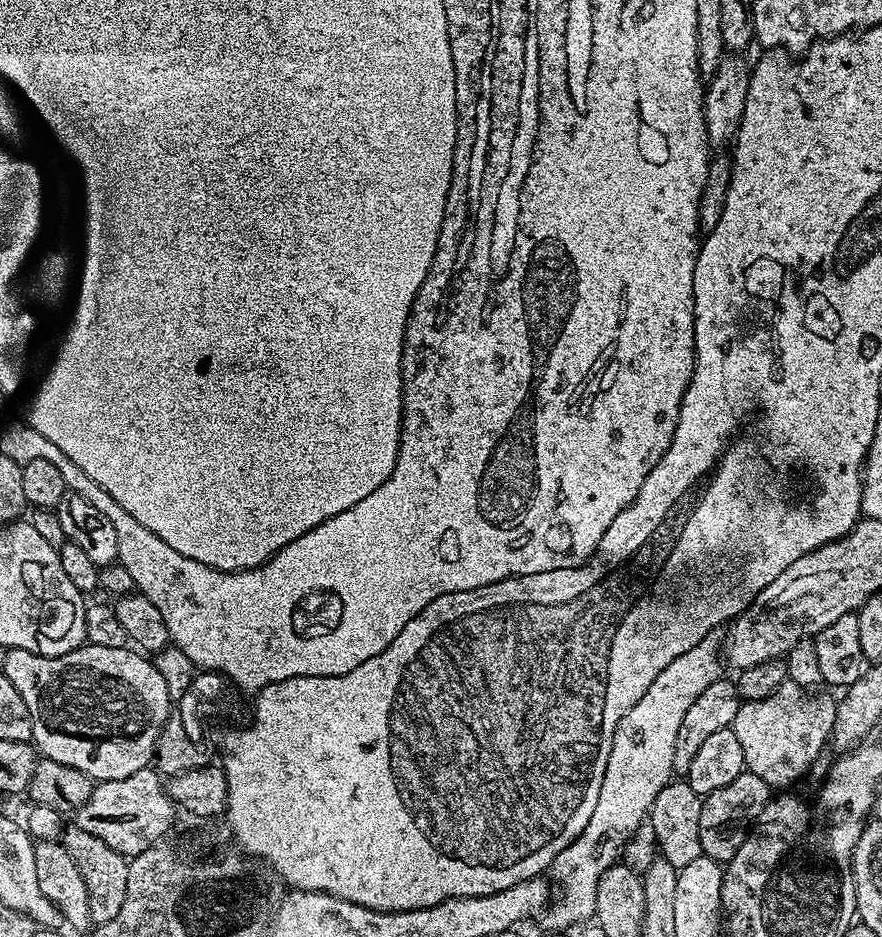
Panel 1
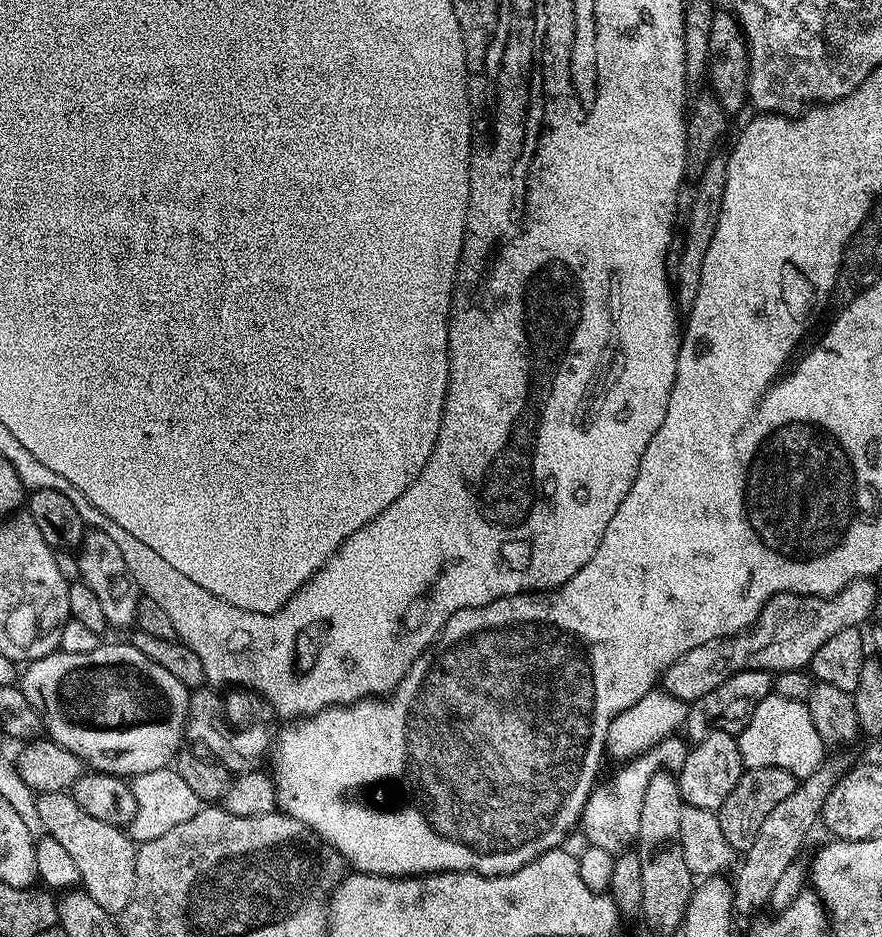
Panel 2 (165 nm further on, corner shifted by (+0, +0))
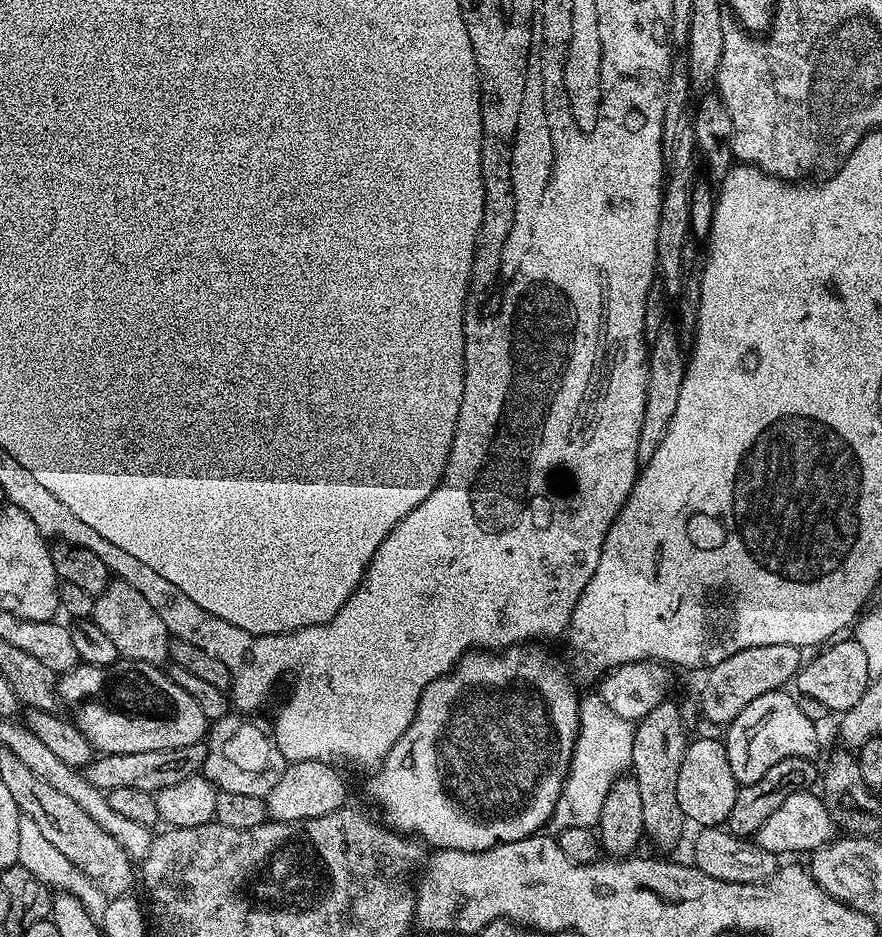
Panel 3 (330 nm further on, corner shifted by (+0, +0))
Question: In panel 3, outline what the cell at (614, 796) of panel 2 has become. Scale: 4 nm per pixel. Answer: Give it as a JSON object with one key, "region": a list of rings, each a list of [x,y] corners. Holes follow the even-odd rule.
{"region":[[[598,692],[581,697],[579,724],[579,734],[576,736],[575,750],[572,752],[563,792],[548,823],[556,832],[576,827],[593,829],[600,821],[601,806],[610,786],[621,775],[625,775],[632,765],[635,721],[619,717],[606,705]]]}

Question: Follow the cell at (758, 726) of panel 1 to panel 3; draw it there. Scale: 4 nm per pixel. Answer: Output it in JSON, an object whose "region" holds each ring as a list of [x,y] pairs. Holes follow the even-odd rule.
{"region":[[[781,690],[754,698],[732,724],[727,725],[724,749],[730,758],[730,770],[734,770],[737,785],[758,782],[770,766],[778,766],[782,758],[806,758],[812,760],[820,752],[820,736],[816,733],[817,721],[806,718],[798,707],[798,699],[791,691]]]}

